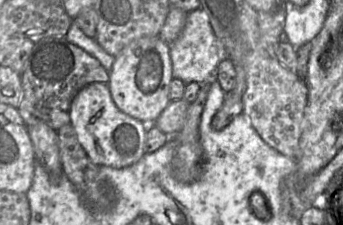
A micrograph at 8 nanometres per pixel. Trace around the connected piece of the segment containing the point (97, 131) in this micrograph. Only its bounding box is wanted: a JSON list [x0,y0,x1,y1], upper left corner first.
[69,83,148,168]

